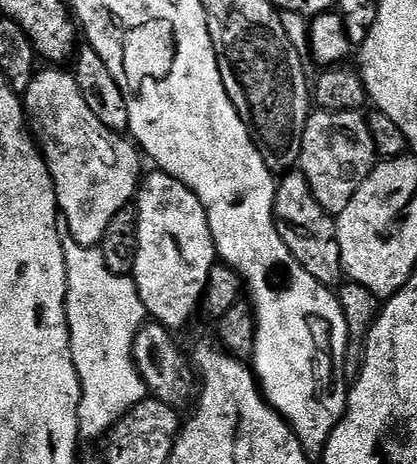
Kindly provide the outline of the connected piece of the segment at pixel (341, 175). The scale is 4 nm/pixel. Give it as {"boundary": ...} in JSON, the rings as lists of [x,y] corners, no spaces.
{"boundary":[[[312,111],[301,137],[298,171],[307,179],[312,197],[321,205],[342,205],[351,199],[357,182],[371,171],[377,157],[371,147],[366,119],[359,112]]]}

